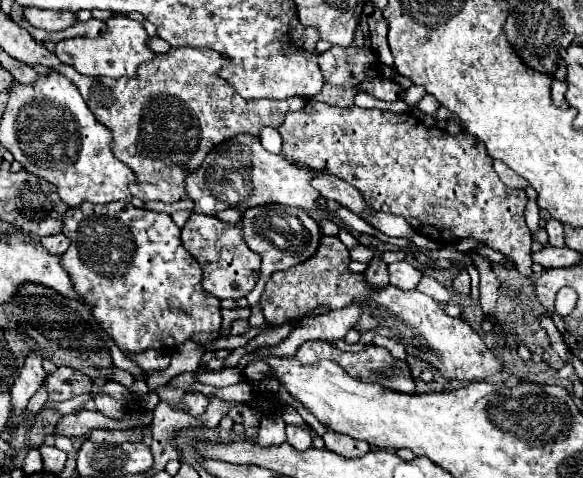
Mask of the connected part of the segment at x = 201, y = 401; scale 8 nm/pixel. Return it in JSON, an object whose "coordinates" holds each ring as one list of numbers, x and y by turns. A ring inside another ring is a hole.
{"coordinates":[[190,393,190,395,186,395,181,407,183,411,192,415,192,417,200,417,208,407,208,399,200,393]]}

